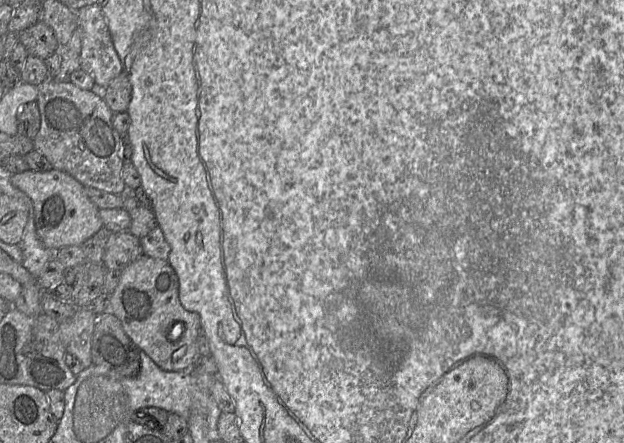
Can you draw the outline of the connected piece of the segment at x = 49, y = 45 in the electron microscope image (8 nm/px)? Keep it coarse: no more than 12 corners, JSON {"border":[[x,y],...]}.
{"border":[[43,21],[19,33],[29,56],[45,60],[60,51]]}

